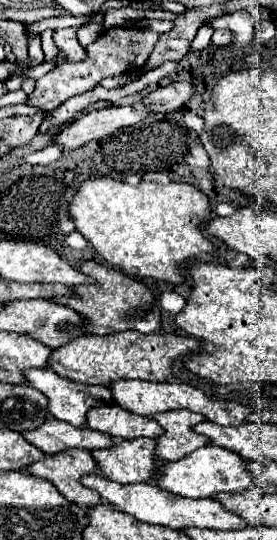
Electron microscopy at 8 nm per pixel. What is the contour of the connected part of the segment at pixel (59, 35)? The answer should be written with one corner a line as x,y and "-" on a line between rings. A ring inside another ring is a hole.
66,28
66,30
56,30
54,32
54,42
60,50
60,54
72,62
84,60
84,48
76,40
76,28

